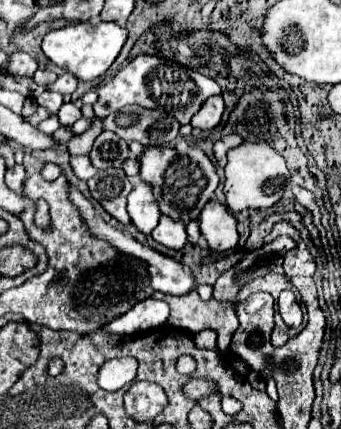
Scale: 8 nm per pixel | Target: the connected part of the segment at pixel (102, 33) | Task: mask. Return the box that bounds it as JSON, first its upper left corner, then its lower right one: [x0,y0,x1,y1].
[43,22,127,82]

